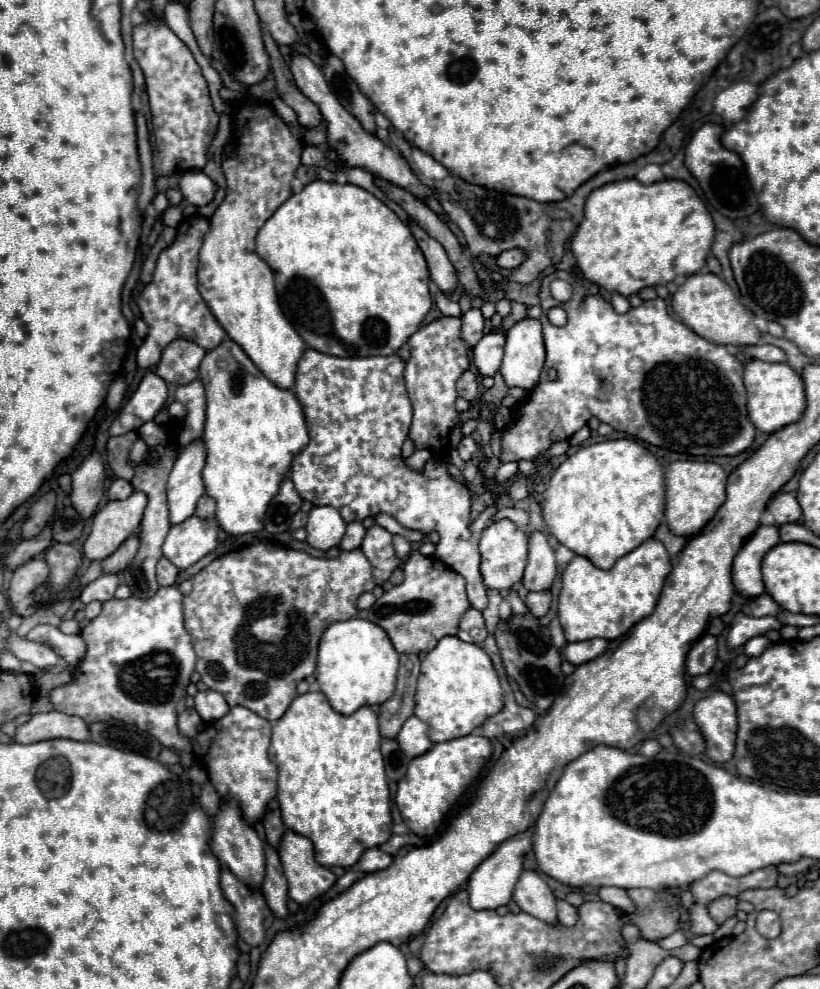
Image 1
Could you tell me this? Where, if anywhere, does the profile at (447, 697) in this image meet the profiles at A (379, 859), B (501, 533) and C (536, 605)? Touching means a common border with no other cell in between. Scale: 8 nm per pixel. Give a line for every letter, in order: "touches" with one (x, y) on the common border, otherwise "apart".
A: apart
B: apart
C: apart

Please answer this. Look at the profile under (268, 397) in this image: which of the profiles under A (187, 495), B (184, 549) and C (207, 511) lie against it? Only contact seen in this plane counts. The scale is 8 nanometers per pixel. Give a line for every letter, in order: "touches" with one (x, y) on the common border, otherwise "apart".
A: touches (204, 465)
B: touches (216, 522)
C: touches (214, 501)

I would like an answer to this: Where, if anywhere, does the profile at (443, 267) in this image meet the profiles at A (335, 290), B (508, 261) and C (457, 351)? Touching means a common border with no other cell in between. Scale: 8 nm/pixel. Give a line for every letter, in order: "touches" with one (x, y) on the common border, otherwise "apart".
A: touches (421, 252)
B: apart
C: apart

